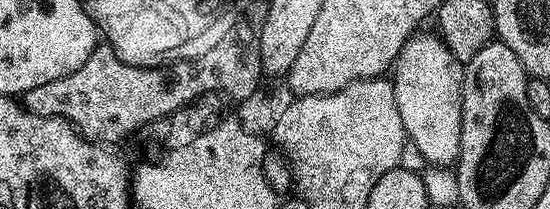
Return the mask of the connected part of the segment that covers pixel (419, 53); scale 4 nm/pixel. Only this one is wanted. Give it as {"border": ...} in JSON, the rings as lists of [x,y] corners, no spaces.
{"border":[[[424,32],[413,35],[396,57],[390,77],[394,103],[398,103],[405,136],[418,147],[424,162],[432,167],[452,167],[460,160],[464,71],[461,62],[437,36]]]}

